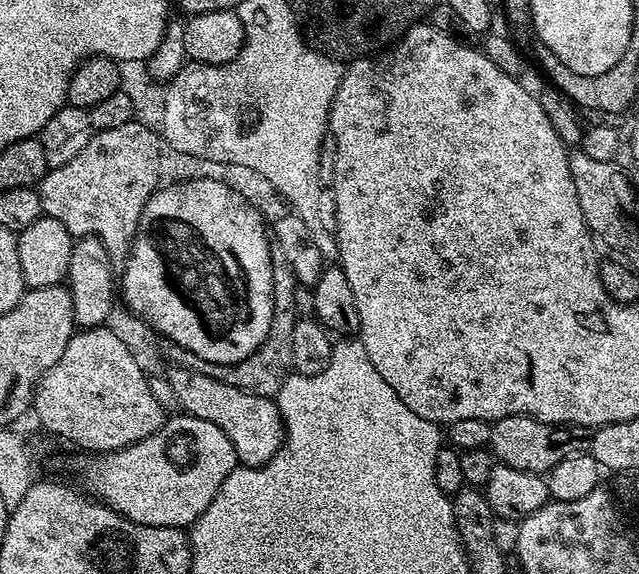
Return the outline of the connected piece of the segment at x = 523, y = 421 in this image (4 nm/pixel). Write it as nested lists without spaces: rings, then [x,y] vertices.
[[[507,416],[492,424],[490,434],[490,451],[497,461],[506,466],[514,466],[514,470],[526,470],[527,472],[539,472],[547,474],[562,458],[570,458],[579,452],[587,452],[590,448],[589,429],[577,424],[551,424],[542,422],[533,416]]]

